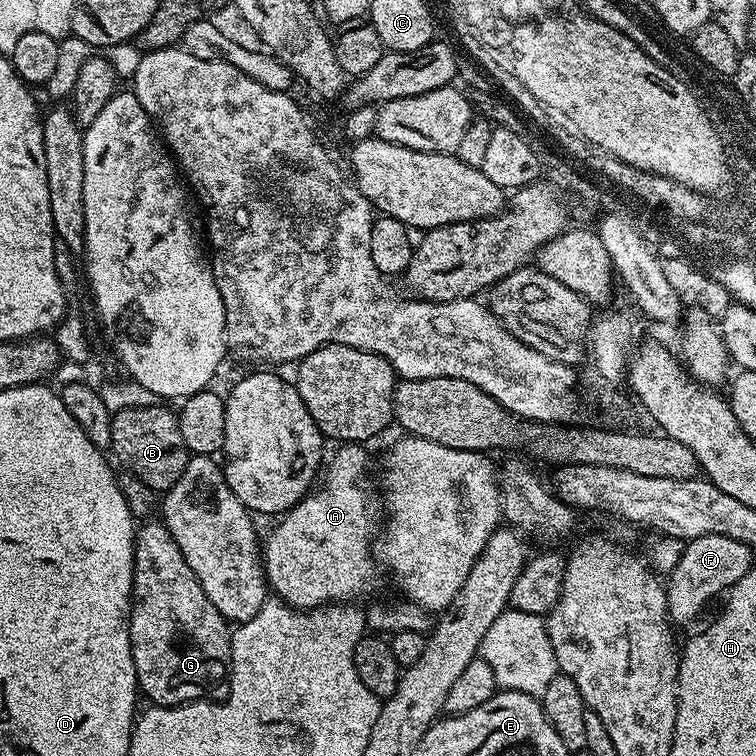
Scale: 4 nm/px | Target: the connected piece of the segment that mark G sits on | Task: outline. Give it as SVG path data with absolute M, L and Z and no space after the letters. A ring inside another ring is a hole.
M152 518L141 523L136 530L134 546L134 570L132 571L132 621L130 642L136 671L136 686L149 696L156 706L172 708L175 704L191 704L201 699L207 688L223 685L228 679L232 662L232 634L229 621L206 598L194 570L186 566L178 542L159 519Z

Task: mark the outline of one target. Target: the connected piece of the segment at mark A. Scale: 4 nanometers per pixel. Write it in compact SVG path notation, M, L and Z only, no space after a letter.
M348 442L337 448L340 449L323 469L324 485L309 491L304 499L283 513L275 521L277 524L273 526L268 541L265 539L262 544L262 563L269 589L290 608L307 610L328 606L333 602L355 601L352 599L362 595L376 576L374 541L382 524L382 504L377 493L375 496L368 489L368 456L356 442Z

